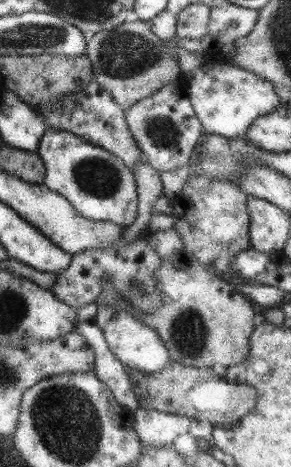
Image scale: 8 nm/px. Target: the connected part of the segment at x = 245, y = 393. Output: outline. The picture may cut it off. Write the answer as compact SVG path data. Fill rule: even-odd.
M172 362L166 369L158 372L146 373L129 367L128 370L132 388L142 409L188 416L196 422L208 420L214 427L218 427L236 423L257 406L257 390L254 387L228 382L210 368Z

